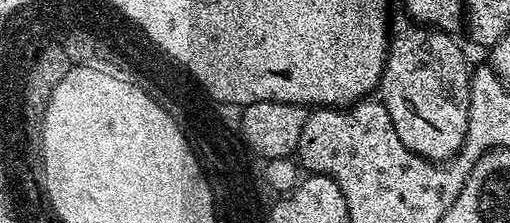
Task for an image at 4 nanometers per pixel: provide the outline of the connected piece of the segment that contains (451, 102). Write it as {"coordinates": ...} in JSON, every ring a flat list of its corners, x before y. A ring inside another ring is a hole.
{"coordinates":[[407,17,393,18,390,23,388,60,380,75,379,98,394,121,398,141,406,145,415,155,443,165,455,157,464,147,468,122,470,121,470,93,472,92,472,71,464,51,455,43,447,31,437,31,431,25,421,25]]}

